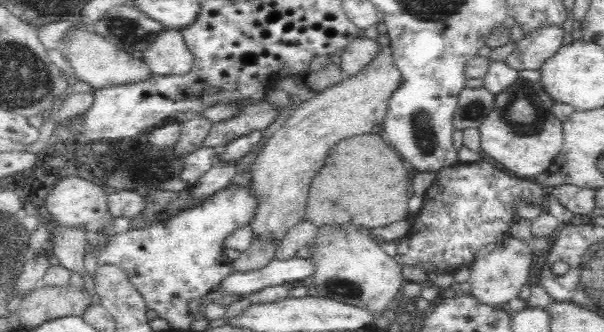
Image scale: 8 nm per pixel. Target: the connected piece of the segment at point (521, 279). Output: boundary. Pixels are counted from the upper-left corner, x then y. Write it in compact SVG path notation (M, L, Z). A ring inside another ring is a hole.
M508 237L503 243L484 245L476 251L469 267L468 282L472 287L471 295L484 305L506 308L508 302L518 297L520 288L529 281L530 265L532 265L532 253L521 239Z

